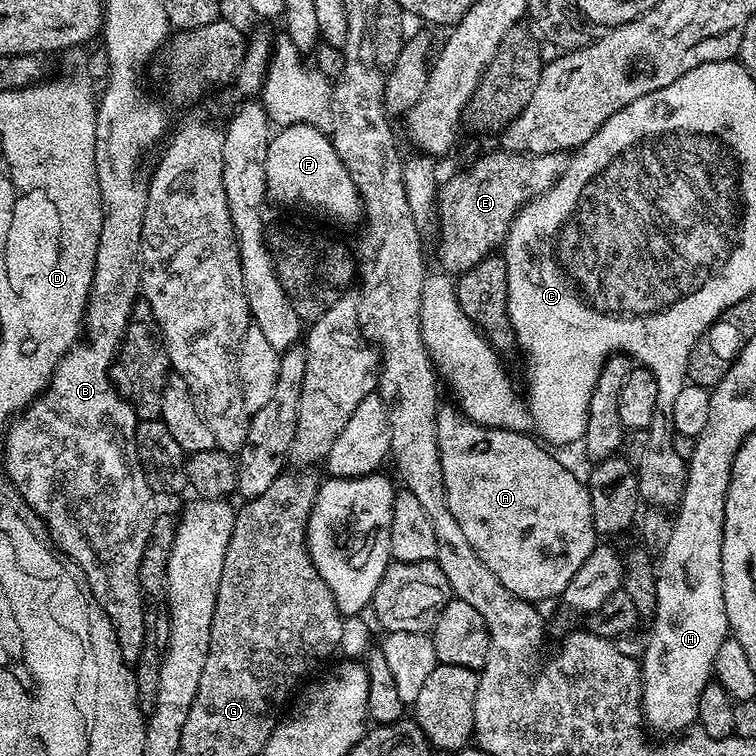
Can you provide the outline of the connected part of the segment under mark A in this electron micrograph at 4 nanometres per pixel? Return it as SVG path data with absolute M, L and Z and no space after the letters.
M441 407L437 411L436 433L440 439L440 461L444 471L444 485L448 488L448 505L450 514L454 514L454 522L458 522L458 526L462 528L462 534L466 534L466 542L470 542L474 554L478 554L478 558L488 567L490 574L494 574L494 578L498 578L498 582L502 582L502 586L506 586L506 590L510 590L510 594L514 594L519 600L529 602L541 602L540 600L548 600L551 596L563 597L570 578L574 578L574 574L578 574L578 566L582 566L582 562L586 562L586 558L598 543L598 533L596 527L592 525L590 494L585 481L581 477L579 480L570 469L564 468L563 462L555 460L547 452L549 449L543 443L533 439L531 435L512 432L509 428L487 428L481 424L475 424L473 420L465 417L459 407L451 407Z

